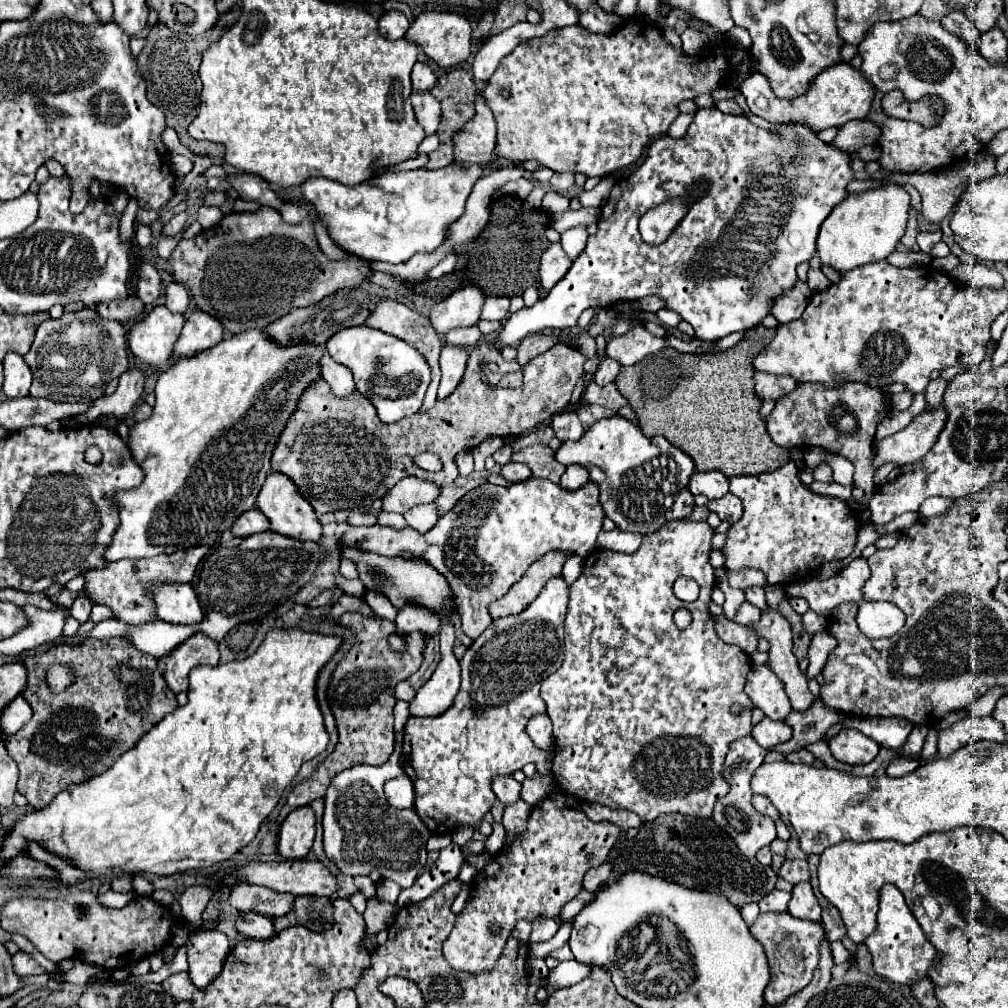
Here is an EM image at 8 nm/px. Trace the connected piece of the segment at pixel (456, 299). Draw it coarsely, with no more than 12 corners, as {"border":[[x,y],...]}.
{"border":[[471,282],[431,308],[437,334],[473,326],[485,292]]}

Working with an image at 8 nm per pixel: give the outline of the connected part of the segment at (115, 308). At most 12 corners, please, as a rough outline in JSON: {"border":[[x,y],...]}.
{"border":[[137,296],[99,302],[101,318],[131,322],[141,318],[143,302]]}

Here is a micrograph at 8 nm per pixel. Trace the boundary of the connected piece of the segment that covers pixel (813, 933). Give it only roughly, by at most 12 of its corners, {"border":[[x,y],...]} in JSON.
{"border":[[789,912],[759,914],[771,980],[781,1004],[811,982],[823,928]]}

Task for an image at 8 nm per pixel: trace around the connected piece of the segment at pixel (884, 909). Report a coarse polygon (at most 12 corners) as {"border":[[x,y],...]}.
{"border":[[885,884],[865,944],[879,976],[925,978],[937,960],[903,894]]}

